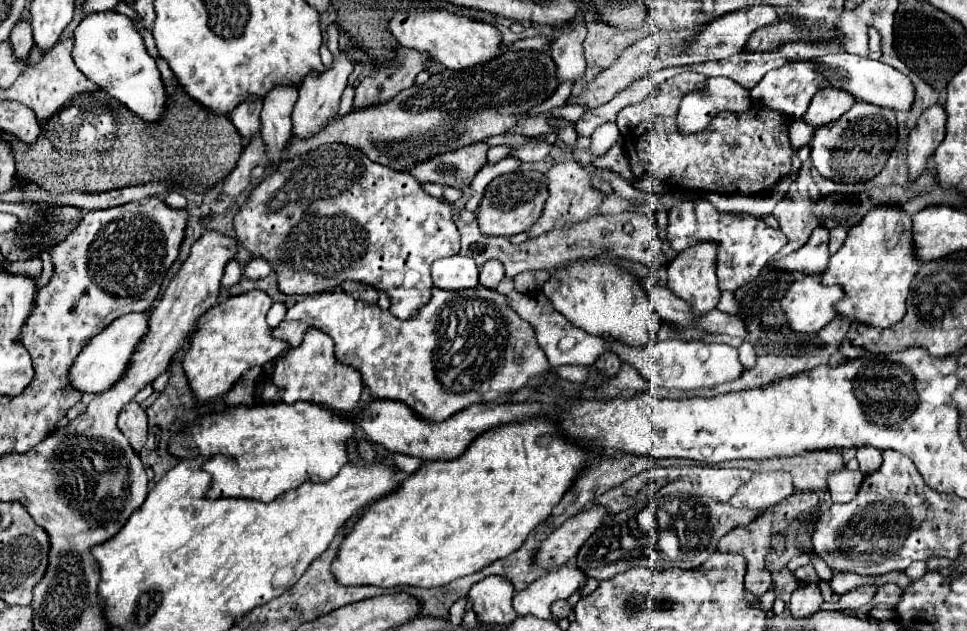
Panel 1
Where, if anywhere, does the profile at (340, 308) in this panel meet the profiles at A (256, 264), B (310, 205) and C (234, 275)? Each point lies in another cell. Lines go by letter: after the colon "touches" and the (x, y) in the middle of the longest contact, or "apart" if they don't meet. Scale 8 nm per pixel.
A: apart
B: touches (413, 315)
C: apart

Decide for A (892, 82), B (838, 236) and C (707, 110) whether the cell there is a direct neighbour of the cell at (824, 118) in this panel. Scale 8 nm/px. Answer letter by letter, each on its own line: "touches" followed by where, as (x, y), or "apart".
A: touches (826, 88)
B: apart
C: apart

